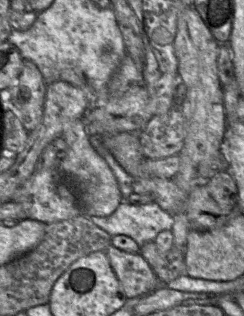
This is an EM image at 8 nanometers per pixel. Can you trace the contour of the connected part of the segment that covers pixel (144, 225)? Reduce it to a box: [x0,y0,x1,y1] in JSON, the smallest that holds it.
[89,201,174,247]

